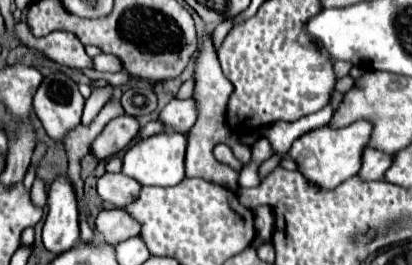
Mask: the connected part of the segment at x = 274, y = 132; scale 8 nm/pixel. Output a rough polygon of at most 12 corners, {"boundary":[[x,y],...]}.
{"boundary":[[332,105],[294,121],[268,125],[264,137],[284,157],[298,137],[328,125]]}

